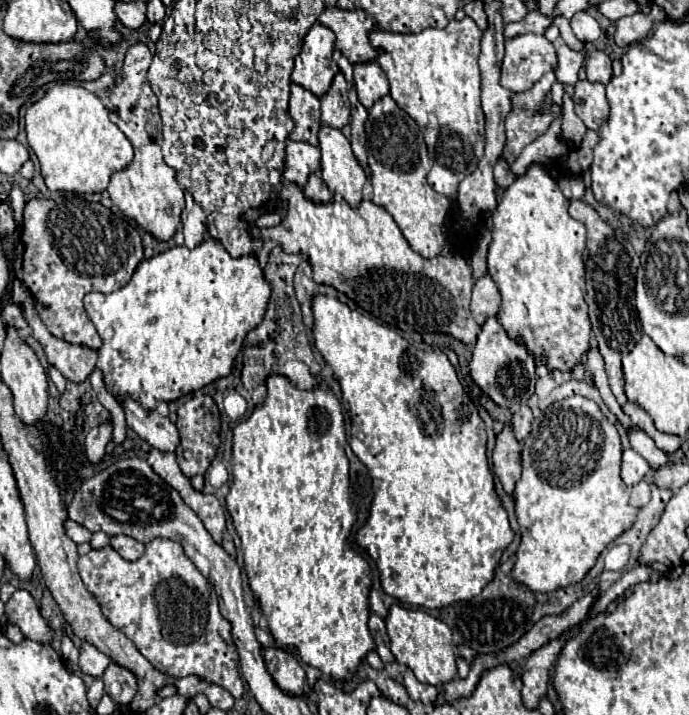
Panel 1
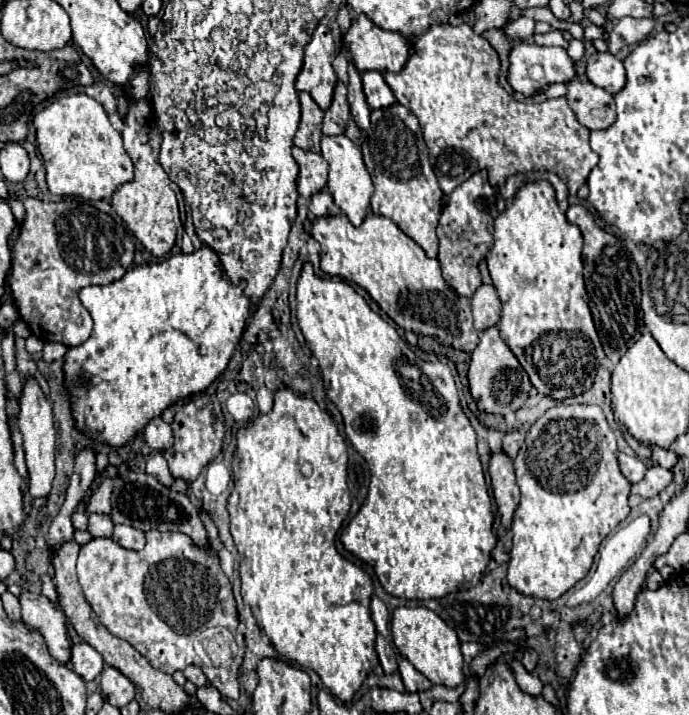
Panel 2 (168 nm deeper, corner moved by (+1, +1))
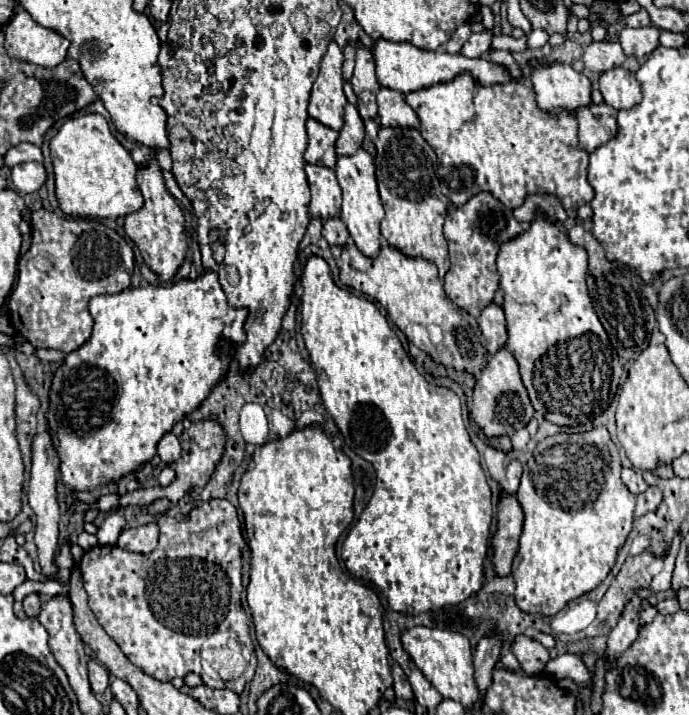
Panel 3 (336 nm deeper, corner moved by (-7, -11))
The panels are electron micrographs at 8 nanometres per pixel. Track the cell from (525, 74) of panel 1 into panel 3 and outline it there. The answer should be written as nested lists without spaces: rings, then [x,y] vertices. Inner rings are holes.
[[[556,62],[552,66],[538,68],[530,74],[530,80],[536,90],[538,108],[544,112],[562,108],[576,114],[578,108],[592,104],[590,80],[568,64]]]

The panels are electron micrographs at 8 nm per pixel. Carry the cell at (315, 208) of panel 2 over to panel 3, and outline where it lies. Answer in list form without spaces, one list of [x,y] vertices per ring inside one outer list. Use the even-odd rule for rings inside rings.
[[[330,218],[326,220],[324,224],[324,230],[322,230],[322,236],[326,238],[326,242],[330,246],[346,246],[348,244],[348,230],[344,228],[344,222],[340,218]]]

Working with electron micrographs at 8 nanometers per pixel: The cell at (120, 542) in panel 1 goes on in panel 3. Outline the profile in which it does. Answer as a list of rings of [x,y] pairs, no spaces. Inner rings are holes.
[[[156,522],[138,526],[138,528],[128,528],[128,530],[120,532],[118,546],[132,550],[132,552],[148,554],[158,546],[158,534],[160,534],[160,530],[158,530]]]

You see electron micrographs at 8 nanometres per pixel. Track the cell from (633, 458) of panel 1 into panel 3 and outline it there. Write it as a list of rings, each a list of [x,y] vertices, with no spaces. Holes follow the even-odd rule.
[[[622,468],[622,482],[626,484],[626,488],[632,492],[632,494],[640,494],[648,488],[648,484],[644,482],[642,474],[632,470],[632,468]]]

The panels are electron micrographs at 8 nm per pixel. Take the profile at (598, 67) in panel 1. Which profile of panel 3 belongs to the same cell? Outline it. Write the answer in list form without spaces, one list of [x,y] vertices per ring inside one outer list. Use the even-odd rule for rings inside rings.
[[[614,68],[600,76],[600,92],[604,102],[612,108],[632,108],[640,102],[640,84],[636,82],[634,74],[626,68]]]

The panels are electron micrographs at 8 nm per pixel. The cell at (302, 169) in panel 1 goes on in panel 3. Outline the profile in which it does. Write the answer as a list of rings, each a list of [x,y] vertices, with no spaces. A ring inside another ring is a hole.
[[[306,164],[306,178],[310,184],[312,200],[310,200],[310,216],[328,220],[340,214],[342,194],[336,180],[336,172],[326,166]]]

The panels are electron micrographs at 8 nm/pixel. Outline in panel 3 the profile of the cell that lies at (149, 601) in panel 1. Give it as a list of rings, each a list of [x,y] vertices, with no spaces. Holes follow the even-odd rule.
[[[216,498],[216,500],[202,502],[200,506],[192,508],[190,514],[188,514],[186,518],[182,518],[182,520],[176,520],[176,518],[172,518],[172,516],[168,516],[168,514],[162,514],[162,516],[160,516],[160,542],[158,542],[158,548],[156,548],[154,552],[150,552],[150,554],[138,554],[138,552],[124,550],[124,548],[120,548],[120,546],[100,546],[100,544],[94,546],[94,548],[90,548],[88,552],[84,552],[84,556],[82,556],[82,560],[80,560],[80,572],[82,572],[84,590],[88,592],[88,604],[90,604],[92,612],[94,612],[96,620],[98,620],[98,622],[102,624],[102,628],[108,632],[108,636],[120,646],[120,650],[126,654],[126,658],[128,658],[134,666],[138,666],[144,674],[148,674],[148,676],[152,676],[152,678],[156,678],[156,680],[162,680],[162,682],[170,682],[170,680],[176,678],[176,676],[184,678],[188,672],[196,672],[196,674],[200,674],[200,676],[204,678],[204,684],[206,684],[206,686],[210,686],[210,688],[232,688],[232,690],[236,690],[236,692],[240,694],[242,688],[244,688],[244,684],[250,682],[252,676],[254,676],[254,662],[256,662],[256,658],[252,656],[252,662],[250,662],[248,670],[246,670],[240,678],[236,678],[236,680],[232,680],[232,682],[212,680],[210,676],[202,674],[202,666],[200,666],[200,646],[202,646],[202,642],[204,642],[204,636],[208,636],[208,634],[212,634],[212,632],[216,632],[216,630],[230,630],[230,632],[234,632],[234,634],[238,636],[240,644],[244,644],[246,648],[254,650],[252,640],[250,640],[248,618],[246,618],[244,608],[242,608],[242,604],[240,604],[240,596],[242,596],[242,554],[232,556],[232,550],[242,550],[242,544],[246,544],[246,542],[244,542],[244,536],[242,536],[242,530],[240,530],[240,522],[238,522],[236,508],[234,508],[228,500],[224,500],[224,498]]]

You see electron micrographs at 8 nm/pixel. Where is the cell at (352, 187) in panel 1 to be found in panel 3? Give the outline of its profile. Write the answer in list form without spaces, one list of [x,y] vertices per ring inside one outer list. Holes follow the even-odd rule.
[[[360,148],[360,152],[356,152],[356,156],[340,156],[338,164],[336,164],[336,176],[342,188],[342,212],[340,218],[346,224],[356,248],[368,256],[368,258],[376,258],[380,252],[380,222],[384,218],[384,208],[378,196],[378,188],[376,188],[376,166],[374,166],[374,158]]]

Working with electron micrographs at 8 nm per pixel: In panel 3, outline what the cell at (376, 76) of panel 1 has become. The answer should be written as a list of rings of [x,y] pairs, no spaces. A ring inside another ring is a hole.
[[[380,88],[378,92],[378,114],[382,126],[398,126],[398,128],[420,128],[420,120],[416,112],[406,104],[404,94]]]

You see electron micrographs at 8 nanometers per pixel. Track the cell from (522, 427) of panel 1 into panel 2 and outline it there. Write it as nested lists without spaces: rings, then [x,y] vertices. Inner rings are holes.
[[[520,428],[520,430],[510,430],[506,432],[504,436],[504,446],[502,450],[510,456],[510,458],[516,458],[520,446],[524,444],[524,438],[526,438],[526,428]]]

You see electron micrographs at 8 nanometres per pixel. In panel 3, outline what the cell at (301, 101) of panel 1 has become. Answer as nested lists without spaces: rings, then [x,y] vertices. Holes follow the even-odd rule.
[[[310,118],[306,122],[306,128],[308,128],[308,148],[306,148],[304,160],[308,164],[334,168],[336,160],[338,160],[336,150],[334,150],[338,132],[332,130],[332,128],[328,128],[328,126],[324,126],[324,124],[320,124],[314,118]]]

